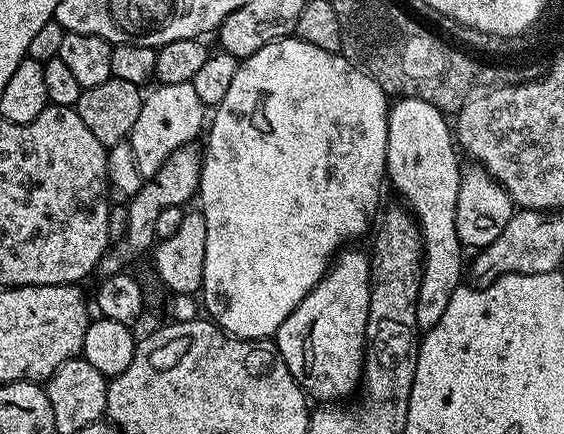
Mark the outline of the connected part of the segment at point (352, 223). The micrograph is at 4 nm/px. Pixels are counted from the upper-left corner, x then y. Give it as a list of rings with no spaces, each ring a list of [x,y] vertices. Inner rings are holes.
[[[296,38],[276,40],[263,46],[263,50],[255,50],[255,54],[244,57],[238,63],[235,79],[232,80],[227,94],[223,94],[223,102],[216,105],[214,112],[217,113],[214,116],[212,113],[211,123],[207,128],[209,141],[203,144],[199,189],[199,201],[201,200],[199,211],[207,222],[207,258],[203,258],[201,283],[203,308],[204,311],[205,308],[209,311],[206,312],[208,319],[212,320],[222,332],[238,336],[241,340],[264,341],[272,337],[282,322],[293,313],[295,306],[299,306],[299,302],[303,302],[303,298],[307,298],[310,290],[325,277],[325,273],[331,267],[331,261],[338,255],[337,248],[343,247],[348,240],[363,235],[368,230],[369,223],[371,228],[379,212],[377,187],[387,180],[385,159],[390,107],[390,97],[364,70],[357,68],[341,52],[319,50],[319,46],[311,46],[311,42],[303,42]]]

